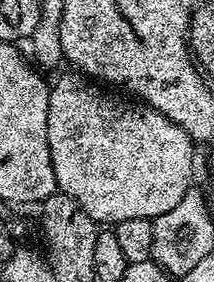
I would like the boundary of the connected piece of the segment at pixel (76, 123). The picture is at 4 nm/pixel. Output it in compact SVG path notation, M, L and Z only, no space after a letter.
M66 70L66 75L61 75L57 80L52 80L49 89L49 100L47 101L47 145L51 149L51 165L55 169L55 181L57 182L57 191L60 194L71 197L85 210L94 223L98 225L116 225L119 221L131 221L132 219L148 219L150 221L157 219L161 214L167 213L183 200L183 195L187 193L193 179L193 150L195 144L189 138L183 129L179 129L170 119L163 117L155 109L145 106L140 101L130 101L128 98L112 99L108 95L108 90L102 89L96 82L90 81L86 76L78 73L76 70Z

